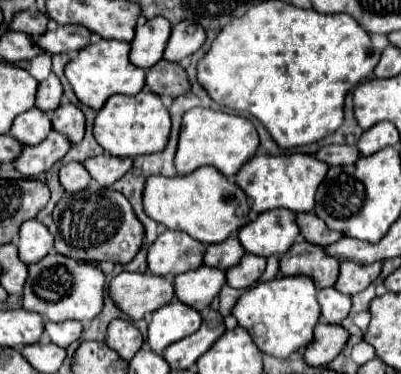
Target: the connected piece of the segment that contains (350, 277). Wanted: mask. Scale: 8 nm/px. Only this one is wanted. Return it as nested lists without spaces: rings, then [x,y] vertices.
[[[344,261],[344,263],[340,263],[340,275],[338,275],[334,289],[352,297],[352,295],[364,291],[380,275],[380,269],[382,269],[382,263],[354,265],[350,261]]]

